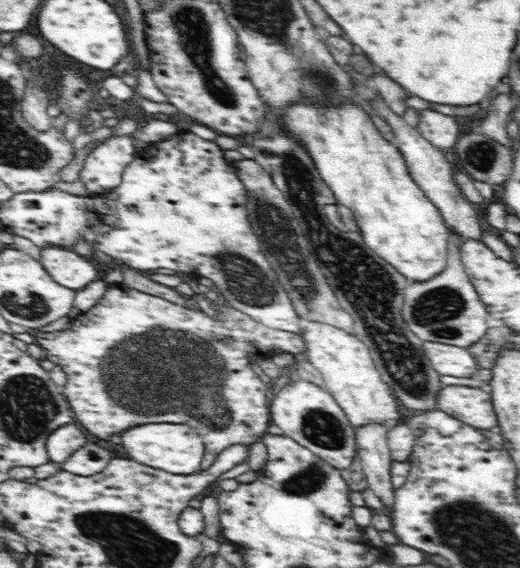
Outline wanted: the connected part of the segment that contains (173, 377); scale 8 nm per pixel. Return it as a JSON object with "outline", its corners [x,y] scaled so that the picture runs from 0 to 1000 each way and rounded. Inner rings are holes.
{"outline":[[[212,505],[188,537],[137,565],[138,576],[127,583],[62,586],[69,593],[69,606],[85,611],[85,630],[115,643],[129,660],[119,688],[138,718],[144,739],[192,773],[231,766],[235,755],[269,746],[362,745],[362,752],[375,754],[396,783],[387,827],[398,827],[419,805],[419,798],[427,798],[431,790],[446,783],[481,785],[498,776],[521,746],[515,706],[519,683],[481,648],[477,625],[485,621],[502,630],[527,627],[531,618],[546,618],[569,627],[583,625],[587,618],[587,604],[577,586],[508,574],[435,537],[423,537],[419,562],[408,562],[385,544],[346,540],[319,526],[281,519],[246,505]],[[423,590],[446,590],[454,604],[431,611],[431,604],[423,604]]]}

